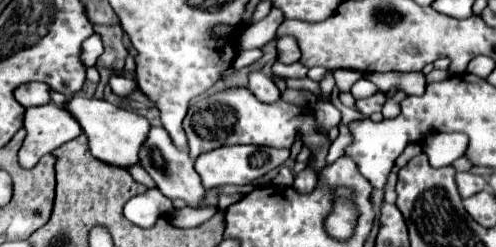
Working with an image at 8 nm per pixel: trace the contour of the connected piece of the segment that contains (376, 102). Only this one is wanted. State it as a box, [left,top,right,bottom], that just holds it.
[355,93,387,117]

